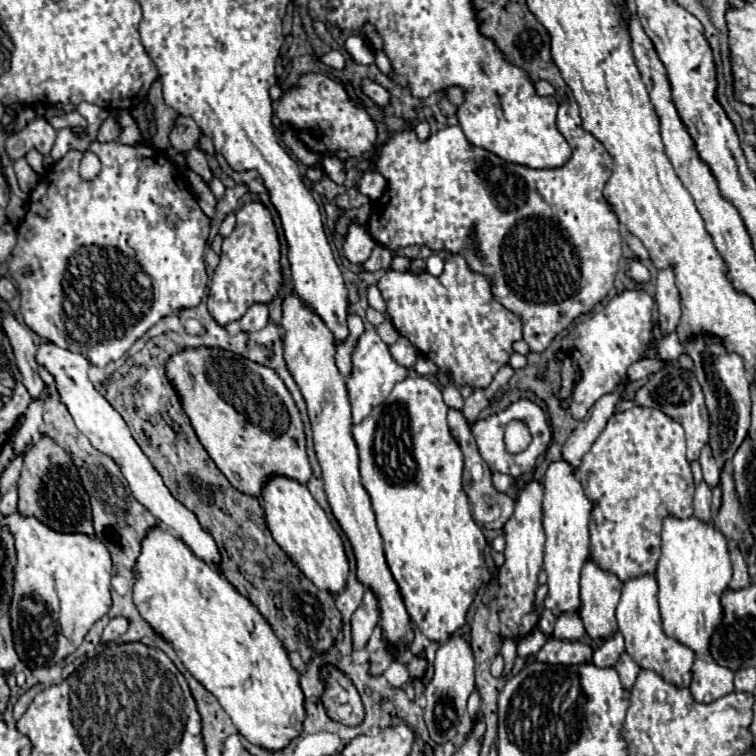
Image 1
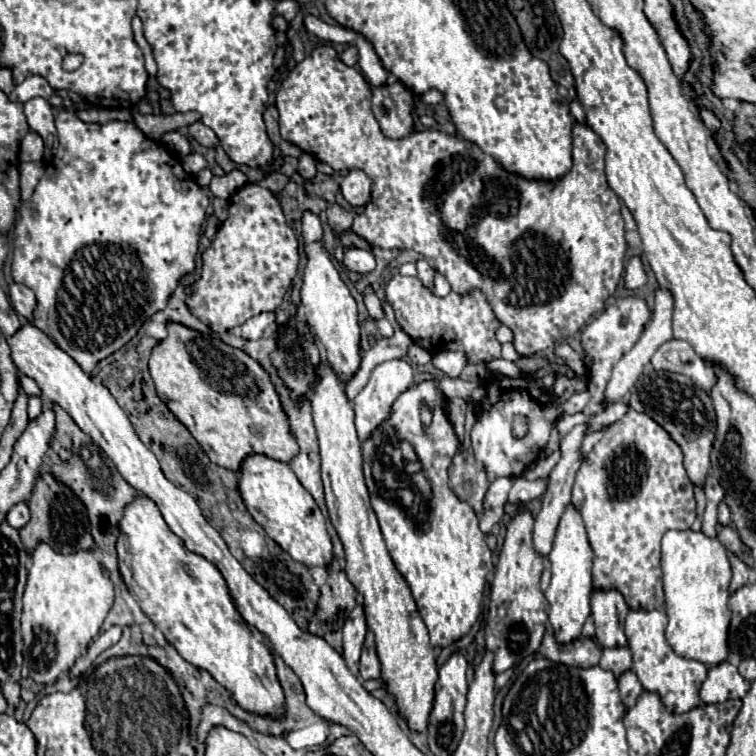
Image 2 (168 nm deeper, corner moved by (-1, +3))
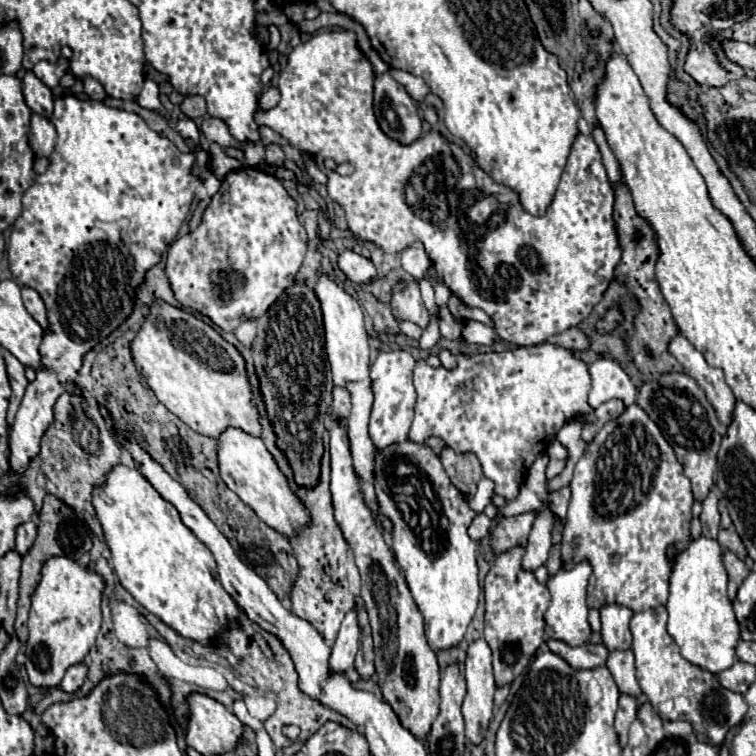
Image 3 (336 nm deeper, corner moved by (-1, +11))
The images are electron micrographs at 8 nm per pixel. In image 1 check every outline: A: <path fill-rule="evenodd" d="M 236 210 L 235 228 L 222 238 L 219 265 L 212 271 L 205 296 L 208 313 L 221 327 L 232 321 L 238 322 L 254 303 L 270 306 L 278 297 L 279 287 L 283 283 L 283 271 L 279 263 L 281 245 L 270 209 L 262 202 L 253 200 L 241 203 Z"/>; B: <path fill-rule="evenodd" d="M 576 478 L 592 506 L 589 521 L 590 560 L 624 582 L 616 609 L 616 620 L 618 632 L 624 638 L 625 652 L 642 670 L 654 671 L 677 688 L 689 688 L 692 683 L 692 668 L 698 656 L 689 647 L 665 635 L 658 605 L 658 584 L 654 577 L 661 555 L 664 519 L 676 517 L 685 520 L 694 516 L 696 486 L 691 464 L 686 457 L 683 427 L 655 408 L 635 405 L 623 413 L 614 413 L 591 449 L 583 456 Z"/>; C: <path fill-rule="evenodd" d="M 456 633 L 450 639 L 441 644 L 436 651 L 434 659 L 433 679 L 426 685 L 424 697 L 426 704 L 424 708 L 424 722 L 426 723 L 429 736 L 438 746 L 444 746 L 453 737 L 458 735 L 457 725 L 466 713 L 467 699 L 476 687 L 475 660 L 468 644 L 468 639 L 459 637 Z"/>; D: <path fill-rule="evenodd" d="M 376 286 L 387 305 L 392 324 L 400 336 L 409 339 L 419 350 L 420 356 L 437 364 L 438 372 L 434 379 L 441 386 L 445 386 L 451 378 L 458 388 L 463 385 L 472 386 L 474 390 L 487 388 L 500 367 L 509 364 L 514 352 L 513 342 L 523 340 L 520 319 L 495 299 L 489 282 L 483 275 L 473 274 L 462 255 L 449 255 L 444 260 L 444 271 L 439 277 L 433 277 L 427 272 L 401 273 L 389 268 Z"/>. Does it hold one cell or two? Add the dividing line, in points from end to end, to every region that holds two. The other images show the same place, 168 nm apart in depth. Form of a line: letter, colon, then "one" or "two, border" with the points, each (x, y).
A: one
B: two, border (653, 576), (651, 574), (643, 574), (635, 578), (629, 578), (624, 582)
C: one
D: one

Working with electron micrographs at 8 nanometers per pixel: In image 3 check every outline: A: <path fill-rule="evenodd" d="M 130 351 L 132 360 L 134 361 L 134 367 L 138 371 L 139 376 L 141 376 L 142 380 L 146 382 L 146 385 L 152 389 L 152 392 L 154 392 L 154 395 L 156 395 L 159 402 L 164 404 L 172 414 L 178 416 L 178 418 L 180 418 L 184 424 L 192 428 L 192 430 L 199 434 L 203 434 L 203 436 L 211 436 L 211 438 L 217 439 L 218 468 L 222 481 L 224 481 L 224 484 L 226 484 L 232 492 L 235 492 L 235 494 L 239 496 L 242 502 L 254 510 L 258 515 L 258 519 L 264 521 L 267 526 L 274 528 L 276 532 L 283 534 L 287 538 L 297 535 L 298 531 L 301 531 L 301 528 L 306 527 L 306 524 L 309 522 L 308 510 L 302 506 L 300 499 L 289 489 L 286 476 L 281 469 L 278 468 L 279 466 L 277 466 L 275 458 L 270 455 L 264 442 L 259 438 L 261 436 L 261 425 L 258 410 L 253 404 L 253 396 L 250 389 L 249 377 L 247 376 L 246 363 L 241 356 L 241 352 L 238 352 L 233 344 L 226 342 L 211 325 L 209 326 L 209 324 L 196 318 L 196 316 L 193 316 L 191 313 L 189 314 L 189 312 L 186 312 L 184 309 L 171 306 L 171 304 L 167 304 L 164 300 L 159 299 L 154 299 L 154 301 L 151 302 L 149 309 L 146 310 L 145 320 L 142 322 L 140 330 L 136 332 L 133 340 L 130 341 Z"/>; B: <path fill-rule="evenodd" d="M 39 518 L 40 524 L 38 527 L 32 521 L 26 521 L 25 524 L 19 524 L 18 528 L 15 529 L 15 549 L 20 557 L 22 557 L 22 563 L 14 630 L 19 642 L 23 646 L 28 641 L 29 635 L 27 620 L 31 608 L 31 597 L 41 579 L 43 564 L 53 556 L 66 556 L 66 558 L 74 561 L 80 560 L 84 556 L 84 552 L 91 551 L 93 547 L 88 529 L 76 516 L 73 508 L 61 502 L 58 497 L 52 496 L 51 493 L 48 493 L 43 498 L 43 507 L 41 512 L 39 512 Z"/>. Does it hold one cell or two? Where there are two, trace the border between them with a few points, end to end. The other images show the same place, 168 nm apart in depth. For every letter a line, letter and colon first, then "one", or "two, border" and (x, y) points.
A: two, border (258, 437), (243, 431), (239, 427), (228, 426), (217, 439)
B: two, border (37, 527), (33, 543), (22, 557)

